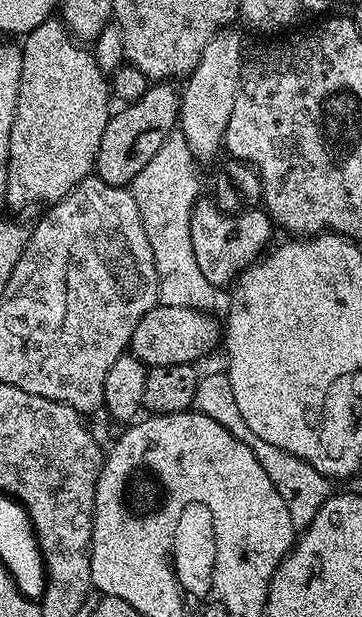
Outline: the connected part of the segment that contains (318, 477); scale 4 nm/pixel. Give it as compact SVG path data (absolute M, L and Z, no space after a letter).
M227 373L208 374L205 378L203 375L197 381L196 395L192 406L195 413L210 416L210 420L218 420L218 424L222 424L222 428L226 428L226 432L230 432L230 436L238 436L238 440L242 440L242 444L246 444L246 448L250 448L250 452L254 452L254 456L258 456L258 464L262 464L266 476L270 476L270 484L274 484L274 488L278 488L278 496L282 496L282 501L286 504L286 512L290 512L293 527L309 526L314 520L314 516L318 516L318 510L322 508L322 504L326 504L326 500L332 497L334 493L333 479L318 472L318 468L314 468L306 460L302 460L290 452L282 452L282 448L274 448L274 444L269 444L267 440L262 440L262 436L254 433L247 426L242 412L238 412L238 400L234 400L234 388L230 388Z

